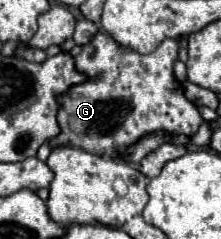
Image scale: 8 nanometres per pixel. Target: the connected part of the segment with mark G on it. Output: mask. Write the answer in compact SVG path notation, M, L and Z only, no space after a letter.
M98 31L90 43L86 43L80 51L80 55L76 55L76 67L86 73L90 79L98 77L96 81L86 81L84 85L76 85L72 87L64 97L60 97L60 113L58 113L58 121L62 127L60 137L54 137L52 141L48 141L50 145L72 145L72 147L82 147L84 151L96 153L96 155L108 155L108 157L116 157L120 151L124 151L128 145L132 145L134 141L138 141L144 133L152 133L152 131L160 131L164 129L166 133L182 133L192 137L200 125L204 123L202 115L198 113L198 109L184 97L182 91L178 91L178 83L174 79L172 73L172 65L174 59L178 57L178 39L166 39L158 45L158 49L150 55L140 55L134 49L126 49L122 45L118 45L108 33Z

